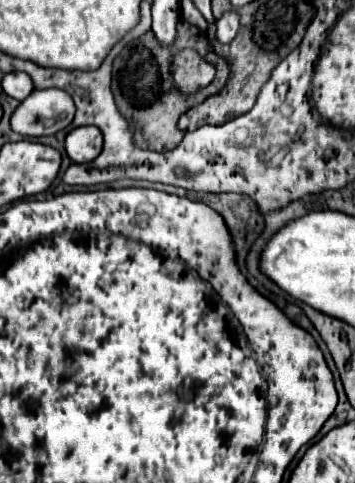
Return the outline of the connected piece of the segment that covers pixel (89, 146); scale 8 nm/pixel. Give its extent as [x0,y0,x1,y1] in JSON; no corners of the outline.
[65,126,103,162]

